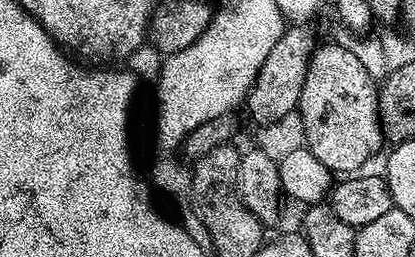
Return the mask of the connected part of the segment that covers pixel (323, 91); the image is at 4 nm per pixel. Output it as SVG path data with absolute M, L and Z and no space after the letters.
M319 45L310 57L308 72L304 76L304 86L300 88L296 114L297 117L302 117L302 134L306 137L305 149L310 150L312 156L316 156L316 160L320 160L320 164L324 164L324 168L328 168L335 175L350 176L361 171L365 167L362 165L384 145L378 115L378 92L379 87L375 79L371 78L364 64L356 60L349 45Z

